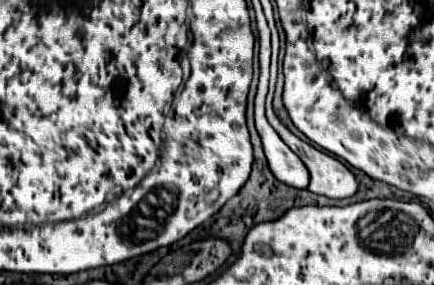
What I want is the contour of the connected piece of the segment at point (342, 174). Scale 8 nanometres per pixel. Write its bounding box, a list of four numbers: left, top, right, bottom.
[269,120,357,200]

